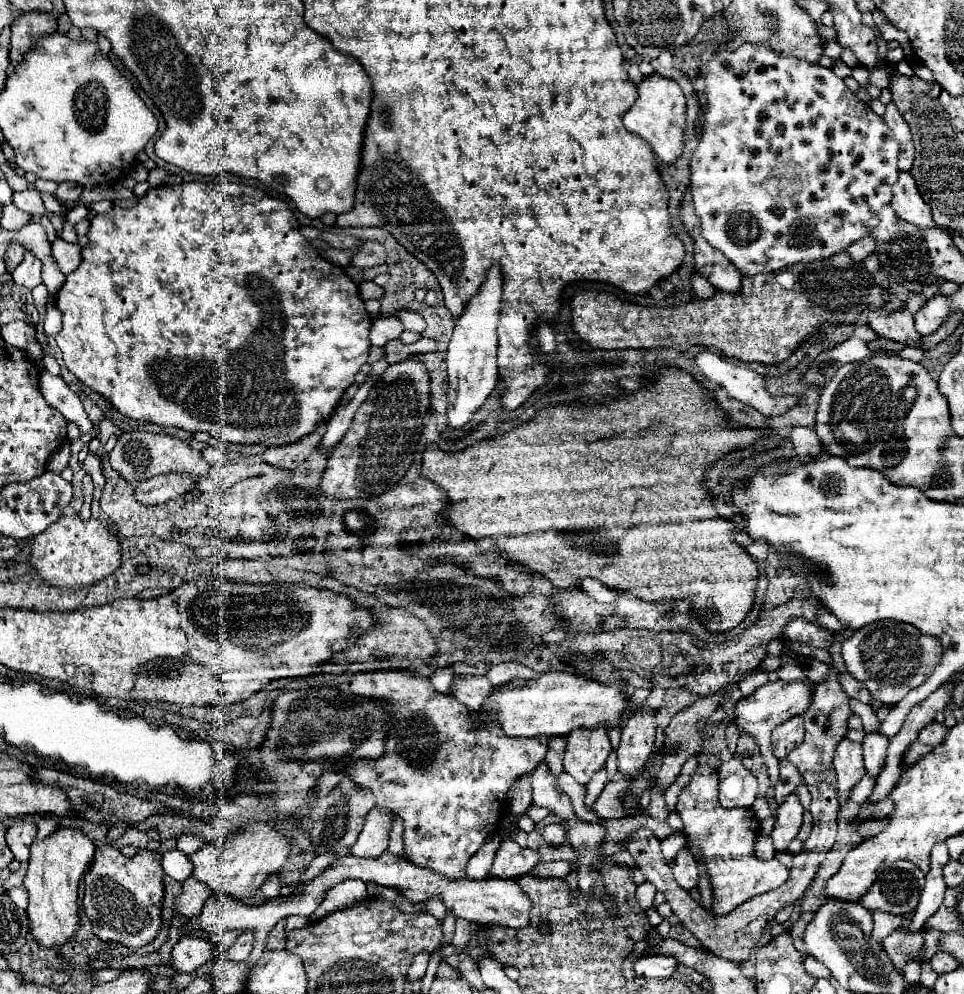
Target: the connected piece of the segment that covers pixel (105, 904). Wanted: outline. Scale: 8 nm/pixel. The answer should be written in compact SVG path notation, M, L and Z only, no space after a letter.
M97 846L95 858L85 874L83 910L93 924L97 938L105 942L119 942L129 948L147 946L161 930L161 908L163 908L163 886L165 872L161 868L161 854L151 850L139 850L133 858L121 854L115 846Z

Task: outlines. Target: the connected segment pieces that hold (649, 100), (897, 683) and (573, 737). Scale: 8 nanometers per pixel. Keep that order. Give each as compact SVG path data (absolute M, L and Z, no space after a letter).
M651 74L651 76L645 76L641 80L641 84L637 86L637 100L635 104L623 114L623 124L629 132L633 134L639 134L651 148L653 152L659 156L659 160L663 164L673 164L679 156L681 156L681 148L683 148L683 130L685 130L685 94L681 90L681 86L671 80L671 78L665 78L665 76L659 76L659 74Z
M873 622L843 642L843 658L849 674L863 682L871 696L883 704L897 704L909 690L921 686L943 658L943 644L919 634L905 622Z
M603 726L575 728L567 734L563 768L585 786L593 772L605 764L611 750L611 738Z

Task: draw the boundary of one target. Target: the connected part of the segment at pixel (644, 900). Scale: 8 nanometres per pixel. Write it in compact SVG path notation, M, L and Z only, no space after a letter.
M643 882L643 884L639 884L639 886L637 886L637 892L635 892L639 906L641 906L643 910L651 908L653 906L653 901L656 893L657 889L653 888L649 882Z

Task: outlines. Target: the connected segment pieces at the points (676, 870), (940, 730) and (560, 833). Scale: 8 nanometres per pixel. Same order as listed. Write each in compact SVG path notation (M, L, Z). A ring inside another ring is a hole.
M685 846L677 852L675 856L675 864L673 864L673 874L675 874L675 880L681 888L685 890L691 890L697 886L699 882L699 870L697 870L697 860L695 856L691 854L691 848Z
M931 722L931 724L927 724L921 732L919 732L919 740L921 742L925 742L925 744L931 744L931 746L937 746L937 744L941 744L941 740L945 738L945 732L947 732L947 728L943 726L943 724L939 724L939 722Z
M549 824L543 830L543 838L549 846L559 846L565 842L565 830L561 824Z

